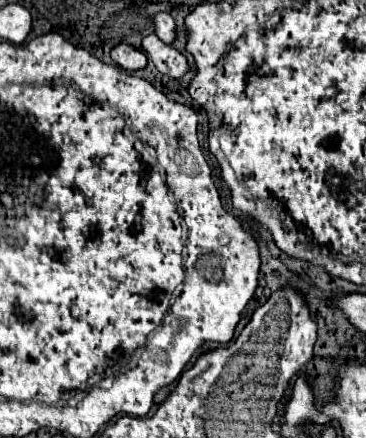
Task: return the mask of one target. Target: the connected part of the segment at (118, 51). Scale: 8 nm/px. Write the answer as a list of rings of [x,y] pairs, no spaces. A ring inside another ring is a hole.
[[[128,43],[116,45],[116,47],[112,49],[112,59],[114,59],[114,63],[118,63],[124,71],[138,71],[138,69],[144,69],[146,63],[148,63],[146,55],[144,55],[140,49],[136,49],[136,47],[128,45]]]

